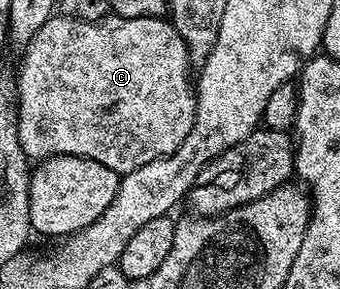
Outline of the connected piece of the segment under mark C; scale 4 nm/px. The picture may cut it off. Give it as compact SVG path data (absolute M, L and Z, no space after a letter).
M54 17L35 33L35 37L24 48L25 57L21 61L21 69L17 74L17 132L19 133L19 145L23 145L23 153L31 161L50 159L56 155L74 155L75 157L87 157L91 161L99 161L99 165L107 165L107 169L116 171L118 176L131 173L139 169L139 165L147 165L147 161L155 161L175 153L179 145L183 145L183 137L191 133L191 125L195 121L195 109L197 108L197 96L191 86L189 70L191 64L187 45L183 37L173 28L168 18L162 17L106 17L99 23L84 23L82 19L68 17Z

